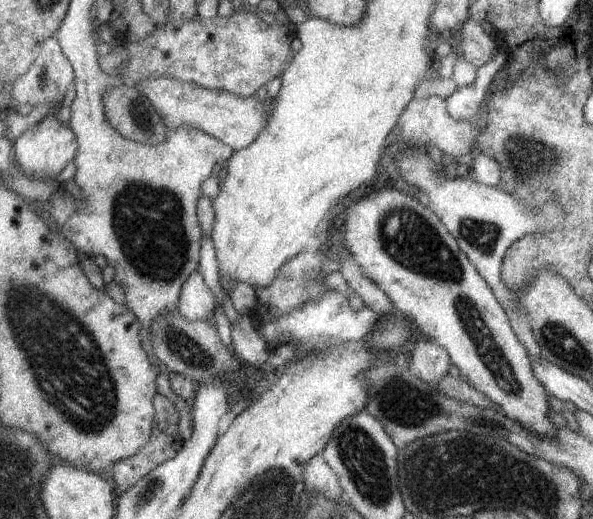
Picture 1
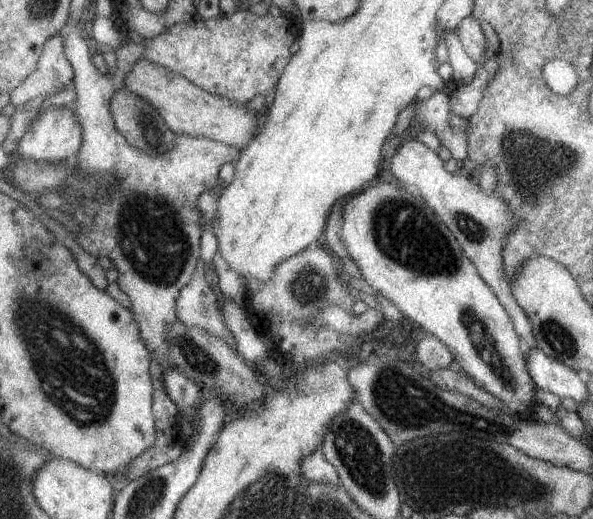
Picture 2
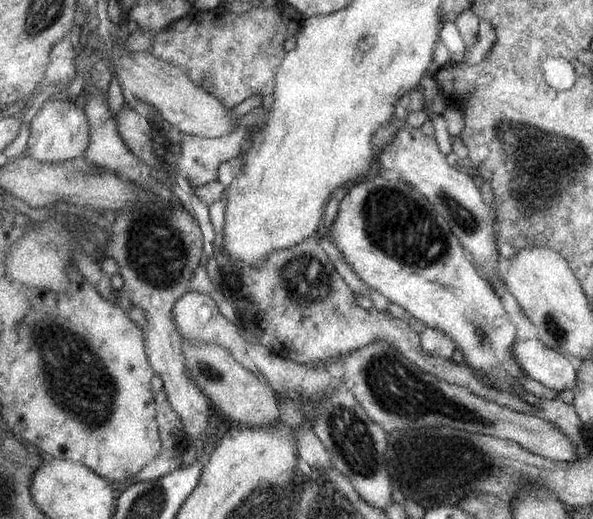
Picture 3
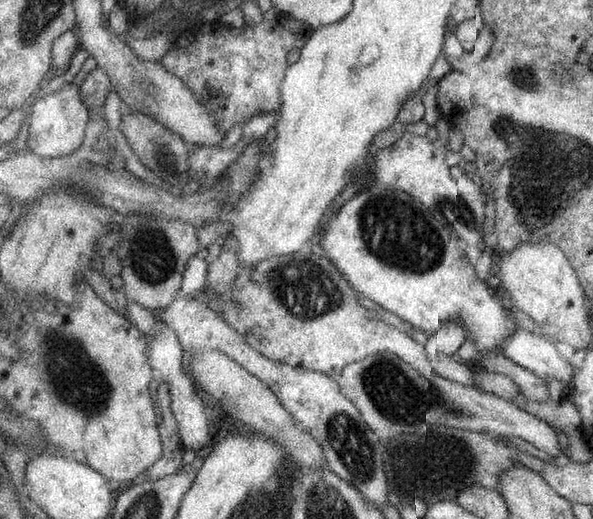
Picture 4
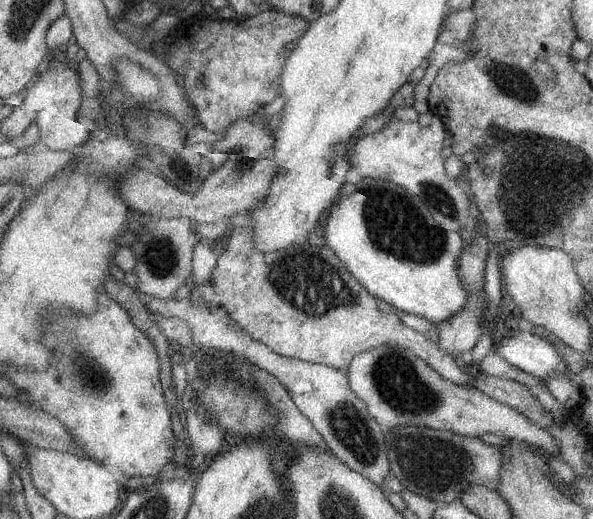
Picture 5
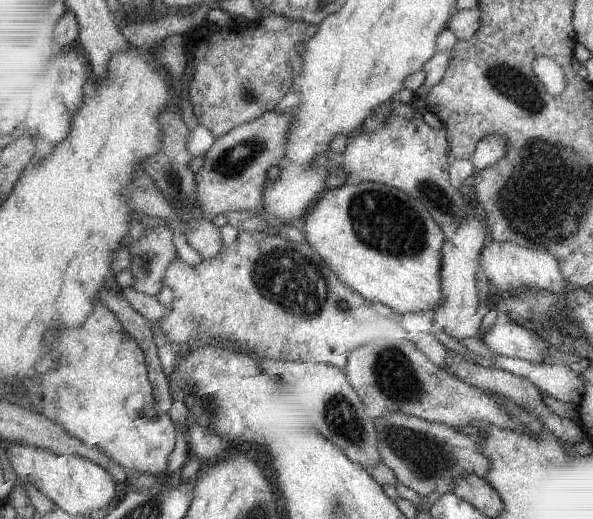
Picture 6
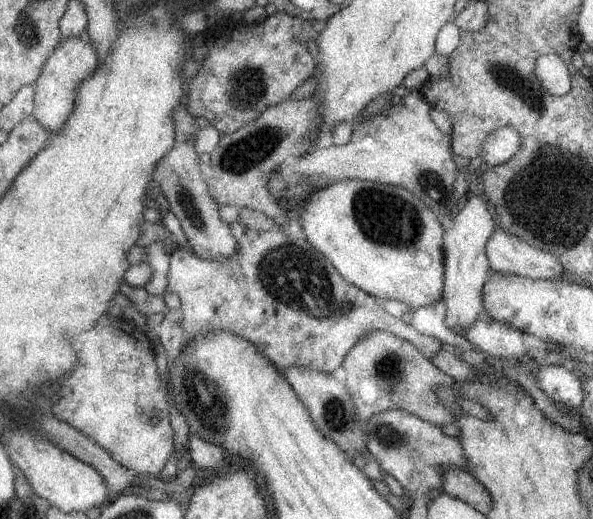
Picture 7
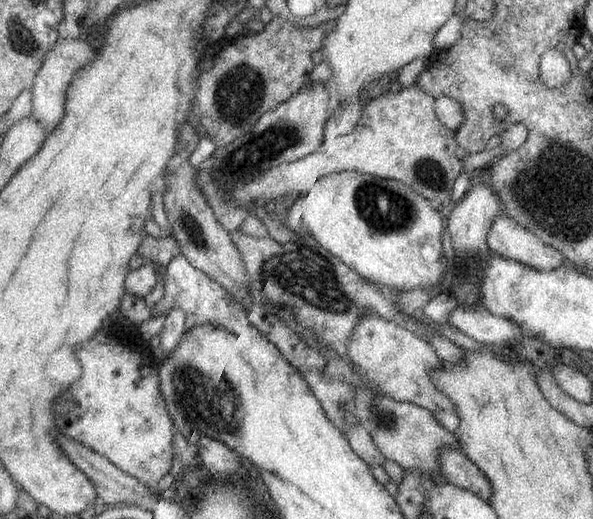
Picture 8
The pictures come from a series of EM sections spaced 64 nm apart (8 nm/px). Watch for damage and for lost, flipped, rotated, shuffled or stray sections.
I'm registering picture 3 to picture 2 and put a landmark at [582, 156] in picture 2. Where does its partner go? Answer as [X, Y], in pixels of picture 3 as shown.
[580, 150]

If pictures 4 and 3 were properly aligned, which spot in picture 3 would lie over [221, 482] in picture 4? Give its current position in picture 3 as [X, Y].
[223, 482]

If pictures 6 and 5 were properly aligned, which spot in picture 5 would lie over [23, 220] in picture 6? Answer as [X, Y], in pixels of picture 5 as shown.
[36, 220]

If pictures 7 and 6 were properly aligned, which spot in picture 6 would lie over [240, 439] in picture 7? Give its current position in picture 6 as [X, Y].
[245, 437]

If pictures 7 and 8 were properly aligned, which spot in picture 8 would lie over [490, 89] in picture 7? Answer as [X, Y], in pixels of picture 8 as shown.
[494, 82]

